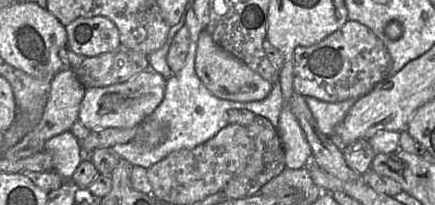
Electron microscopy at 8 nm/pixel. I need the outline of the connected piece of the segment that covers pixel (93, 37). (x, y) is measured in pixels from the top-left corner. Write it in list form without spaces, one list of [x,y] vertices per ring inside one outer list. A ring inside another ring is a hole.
[[[105,16],[79,17],[65,28],[66,46],[78,55],[94,57],[121,45],[118,28]]]

